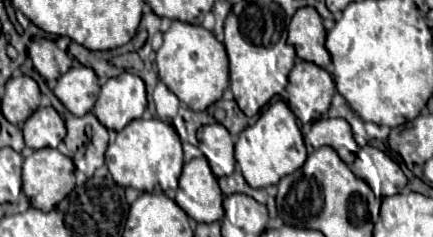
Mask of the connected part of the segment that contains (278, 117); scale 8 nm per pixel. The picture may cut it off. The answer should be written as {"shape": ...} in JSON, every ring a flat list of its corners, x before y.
{"shape":[[285,101,271,103,257,119,255,125,243,129,235,143,235,161,245,175,245,181,251,187,269,187,277,185,281,177,293,173,305,163,307,149,303,143,301,129,297,127,297,119,287,107]]}

